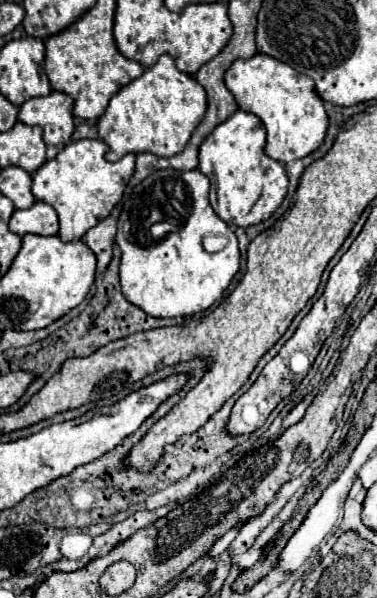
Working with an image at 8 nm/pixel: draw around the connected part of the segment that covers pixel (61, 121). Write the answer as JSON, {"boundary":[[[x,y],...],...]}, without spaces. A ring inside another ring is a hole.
{"boundary":[[[52,91],[50,95],[46,97],[34,97],[30,101],[26,101],[22,107],[20,107],[20,113],[18,113],[18,121],[26,123],[26,125],[40,125],[44,129],[44,143],[46,145],[52,145],[52,147],[64,147],[70,143],[72,139],[72,133],[76,129],[76,123],[74,123],[74,99],[66,93],[60,93],[60,91]]]}

